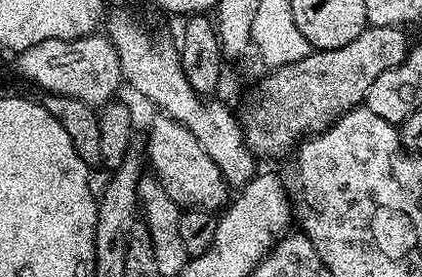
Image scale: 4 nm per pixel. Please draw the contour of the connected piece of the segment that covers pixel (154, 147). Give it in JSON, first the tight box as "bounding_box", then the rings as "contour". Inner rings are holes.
{"bounding_box":[149,116,230,212],"contour":[[[157,116],[157,119],[154,120],[153,127],[149,130],[149,162],[157,169],[155,177],[158,182],[163,184],[167,196],[171,196],[171,200],[175,200],[178,206],[182,208],[217,212],[230,201],[230,187],[226,185],[215,161],[207,156],[202,145],[199,144],[199,141],[191,134],[189,129],[176,122],[173,118]]]}

